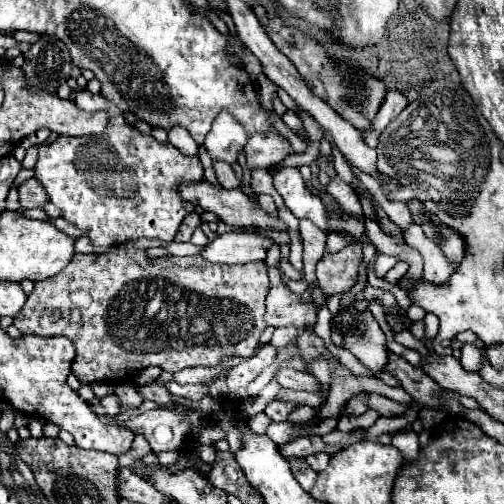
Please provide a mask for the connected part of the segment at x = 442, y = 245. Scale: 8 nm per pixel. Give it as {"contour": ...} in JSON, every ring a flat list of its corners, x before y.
{"contour":[[420,212,420,220,424,226,430,226,434,230,434,234,438,236,436,244,438,248,442,250,442,254,448,258,448,262,452,262,456,268,460,266,460,262,464,260,464,254,466,254,466,240,456,232,452,230,450,226,446,224,432,224,428,220,428,214,426,212]]}

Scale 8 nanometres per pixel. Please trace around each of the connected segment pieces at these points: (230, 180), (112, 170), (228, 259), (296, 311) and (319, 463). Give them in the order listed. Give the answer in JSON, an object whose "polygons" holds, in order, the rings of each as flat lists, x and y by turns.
{"polygons":[[[214,162,214,170,218,176,218,182,222,184,222,188,238,188,240,182,234,176,234,170,226,164,226,162]],[[78,90,74,104,80,110,104,110,108,112,108,126,96,136,58,136,50,144,38,148,38,162,34,166,36,180,44,184,50,202,62,210,62,218,84,230,84,236,92,240,94,254,102,254,110,246,126,244,138,238,160,238,174,240,182,218,194,210,192,202,184,202,176,194,176,184,180,180,202,180,204,170,198,158,188,158,170,144,160,144,152,136,140,134,132,124,124,120,124,114,106,102,102,94,90,94,88,90]],[[224,232,208,242,202,248,200,256,220,264,246,264,254,260,264,260,270,244,270,238,252,232]],[[268,266,270,292,266,296,264,320,268,326,306,326,306,322,316,322,316,304,302,302,288,286,282,284,276,266]],[[318,452,318,454,308,456,306,462,308,462,308,466,310,466,312,470,322,472,322,470,326,470,326,466,328,466,328,462,330,462,330,456,328,456,326,452]]]}

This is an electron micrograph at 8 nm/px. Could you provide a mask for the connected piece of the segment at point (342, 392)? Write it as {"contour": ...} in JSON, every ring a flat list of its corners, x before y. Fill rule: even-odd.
{"contour":[[338,374,338,378,332,378,332,388,330,388,330,394,328,394,328,400,326,404,320,408,320,418,338,418,342,414,342,410,346,408,346,402,356,394,356,392,372,392,372,394,382,394,382,396,388,396,396,402,402,402,402,404,410,404,412,398,400,388,392,388,392,386,386,386,384,382,380,382,378,378,366,378,366,376,356,376,356,374]]}

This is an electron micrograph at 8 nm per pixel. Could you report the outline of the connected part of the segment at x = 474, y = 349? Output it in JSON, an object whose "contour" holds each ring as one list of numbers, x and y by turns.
{"contour":[[462,344,460,352,462,352,460,364,468,372,478,372,486,362,486,352,482,348,478,348,476,344]]}

